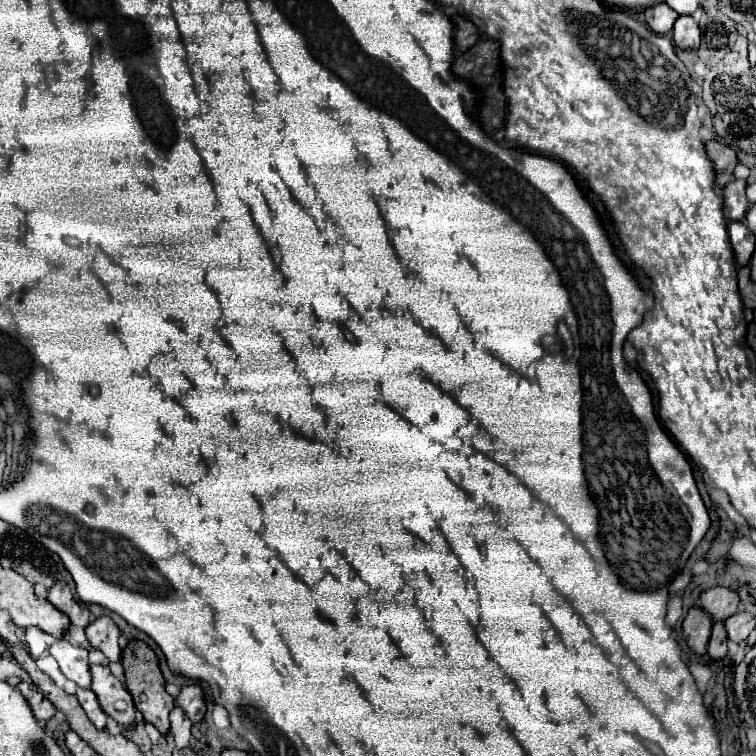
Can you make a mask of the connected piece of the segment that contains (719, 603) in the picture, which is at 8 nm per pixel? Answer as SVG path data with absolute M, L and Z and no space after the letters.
M711 587L707 591L703 591L697 599L699 609L703 609L713 623L715 621L725 621L727 617L731 617L737 607L739 607L739 597L735 591L725 589L725 587Z

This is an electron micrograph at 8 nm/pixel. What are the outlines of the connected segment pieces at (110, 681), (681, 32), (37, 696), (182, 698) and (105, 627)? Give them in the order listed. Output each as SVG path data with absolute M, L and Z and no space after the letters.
M91 665L93 683L91 689L95 691L101 709L111 715L117 723L131 729L135 725L135 711L133 711L133 697L121 685L121 681L109 671L107 665Z
M681 15L673 25L673 43L675 43L675 47L695 51L695 49L699 49L699 39L701 39L701 33L699 33L699 27L693 21L693 17Z
M21 681L21 683L17 685L17 689L19 689L21 695L29 701L29 705L31 705L31 709L33 709L33 715L35 715L39 721L47 721L47 719L51 719L51 717L55 715L53 703L51 703L49 699L45 699L43 693L41 693L39 689L35 689L33 683Z
M187 685L181 689L181 693L177 695L175 703L185 711L185 715L197 723L203 719L205 715L205 695L203 695L203 689L201 685Z
M101 615L85 627L85 635L87 635L89 643L95 649L99 649L111 663L121 659L121 647L117 643L119 633L121 633L119 627L113 623L113 619L109 615Z

